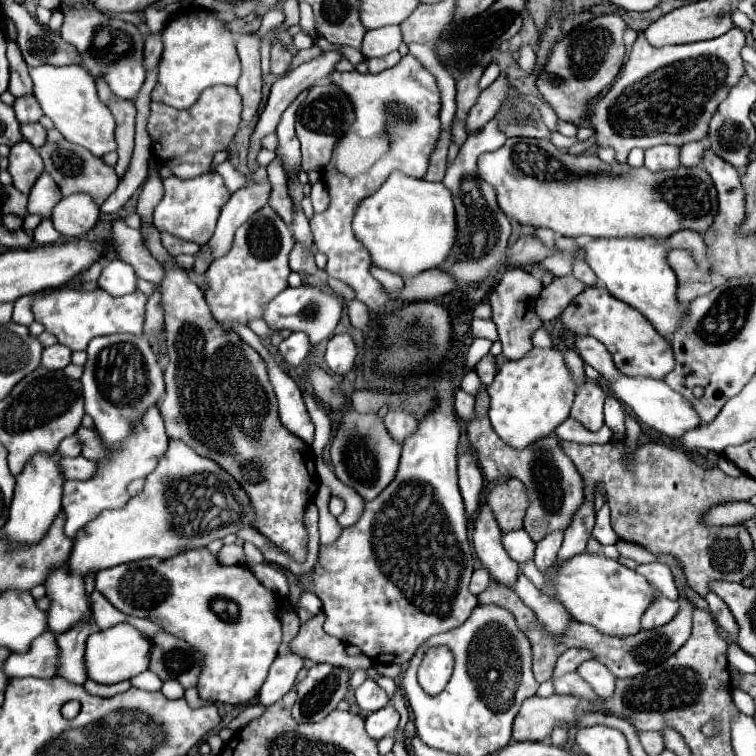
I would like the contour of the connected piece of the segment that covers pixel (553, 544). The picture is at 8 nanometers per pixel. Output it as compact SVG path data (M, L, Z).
M554 532L554 534L548 534L542 542L536 544L536 556L534 556L534 564L538 566L538 570L542 574L546 574L554 562L556 562L556 554L562 546L562 538L564 538L564 532Z

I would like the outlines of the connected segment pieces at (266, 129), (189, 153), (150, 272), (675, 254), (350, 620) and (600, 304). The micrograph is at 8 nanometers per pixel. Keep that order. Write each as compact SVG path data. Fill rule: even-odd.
M324 52L320 58L314 58L314 60L310 60L310 62L300 64L298 68L290 70L286 76L282 76L282 78L278 78L278 80L274 82L274 86L272 86L272 90L270 90L270 96L268 96L268 102L266 102L266 106L264 106L260 118L258 118L258 124L256 124L256 128L254 128L252 138L250 138L250 150L248 150L248 166L250 166L250 168L256 168L256 156L258 156L260 148L262 148L262 138L266 138L268 134L276 132L276 126L278 126L280 116L282 116L282 112L286 110L286 106L290 106L290 102L292 102L302 90L308 90L310 86L322 82L322 80L334 70L334 66L336 66L336 62L338 62L340 58L342 58L340 52Z
M212 86L206 88L198 102L188 110L174 110L160 102L150 102L148 134L152 140L152 158L158 166L168 166L178 178L196 178L212 170L212 158L218 150L226 150L238 132L242 98L236 88Z
M120 216L112 222L112 244L116 246L120 260L134 266L138 278L160 286L160 282L164 278L164 268L142 244L140 230L128 228Z
M670 250L668 264L678 278L678 302L690 304L694 298L714 290L712 282L706 282L706 270L700 270L684 250Z
M434 376L434 392L436 392L436 398L438 398L438 404L434 406L434 410L430 414L424 416L424 420L420 422L414 438L408 438L404 442L396 480L378 498L364 504L364 512L362 512L360 520L354 526L344 528L342 536L332 546L322 546L318 566L314 566L314 570L312 570L312 574L314 574L314 594L322 600L322 610L326 614L324 630L330 636L340 638L344 644L358 646L368 658L372 658L374 662L380 662L380 664L400 664L400 666L406 664L424 640L428 640L434 634L446 632L454 626L460 626L478 604L478 598L474 594L470 594L470 590L468 590L470 576L472 576L472 570L474 570L474 558L472 558L470 544L468 544L468 516L464 512L464 502L462 502L462 496L460 496L460 490L458 490L458 470L456 470L458 452L456 452L456 448L458 448L458 440L460 440L460 428L458 428L456 414L454 414L454 384L448 378Z
M602 286L584 288L562 312L562 324L576 336L598 338L612 354L616 368L626 376L648 376L662 380L674 368L674 352L670 342L660 336L638 310L626 306L622 300L616 300Z

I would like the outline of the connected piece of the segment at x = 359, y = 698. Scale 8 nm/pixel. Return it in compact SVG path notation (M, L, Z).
M366 680L356 690L356 704L364 712L376 712L376 710L380 710L380 708L384 708L388 704L388 696L374 680Z

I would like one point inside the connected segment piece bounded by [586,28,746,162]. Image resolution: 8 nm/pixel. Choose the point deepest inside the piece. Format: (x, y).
(668, 96)

